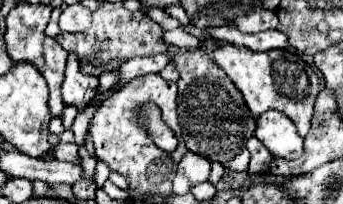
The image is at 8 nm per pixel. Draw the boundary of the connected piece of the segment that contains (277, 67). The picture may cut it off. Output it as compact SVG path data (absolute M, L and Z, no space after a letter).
M220 44L214 50L214 62L230 76L234 86L242 92L246 106L254 116L260 116L262 112L274 108L292 118L302 138L308 134L312 108L320 92L320 80L298 54L288 54L286 50L282 50L280 58L272 58L270 52L254 52L246 46L238 48L234 44Z

